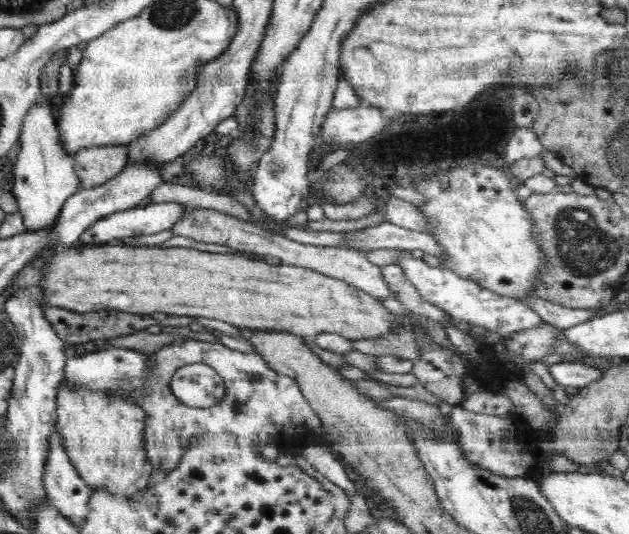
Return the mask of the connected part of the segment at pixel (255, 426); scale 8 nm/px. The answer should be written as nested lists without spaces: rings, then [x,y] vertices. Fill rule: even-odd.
[[[189,339],[183,342],[174,342],[173,345],[162,346],[161,349],[151,354],[149,359],[149,373],[145,377],[145,393],[139,403],[146,411],[146,429],[144,435],[147,459],[153,469],[175,469],[179,460],[187,451],[192,442],[192,437],[203,432],[229,432],[239,446],[249,448],[253,452],[261,453],[267,445],[275,445],[278,451],[291,452],[297,455],[309,443],[305,435],[320,425],[320,417],[315,413],[311,404],[305,399],[297,380],[289,376],[277,374],[269,368],[259,353],[245,353],[241,350],[231,349],[226,342],[205,342]],[[190,363],[205,363],[211,366],[223,378],[225,395],[223,399],[210,408],[190,408],[181,403],[181,400],[172,392],[170,381],[177,369]]]

